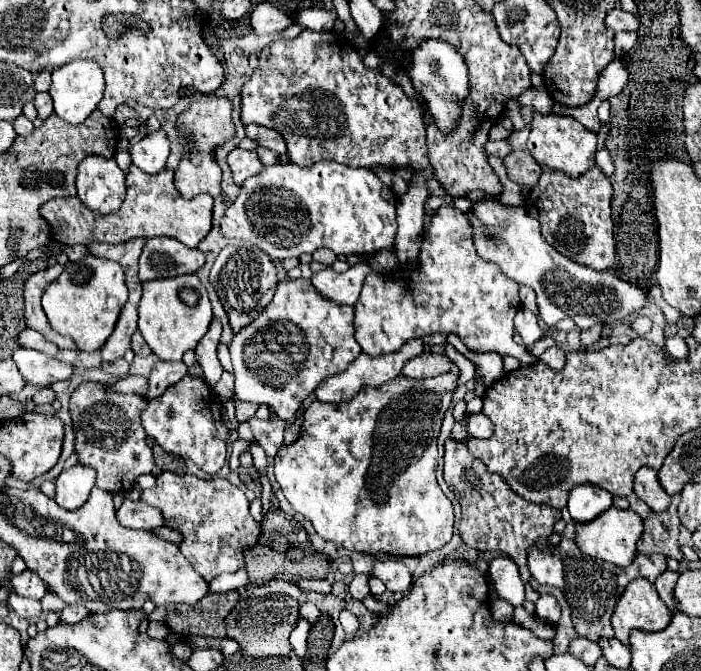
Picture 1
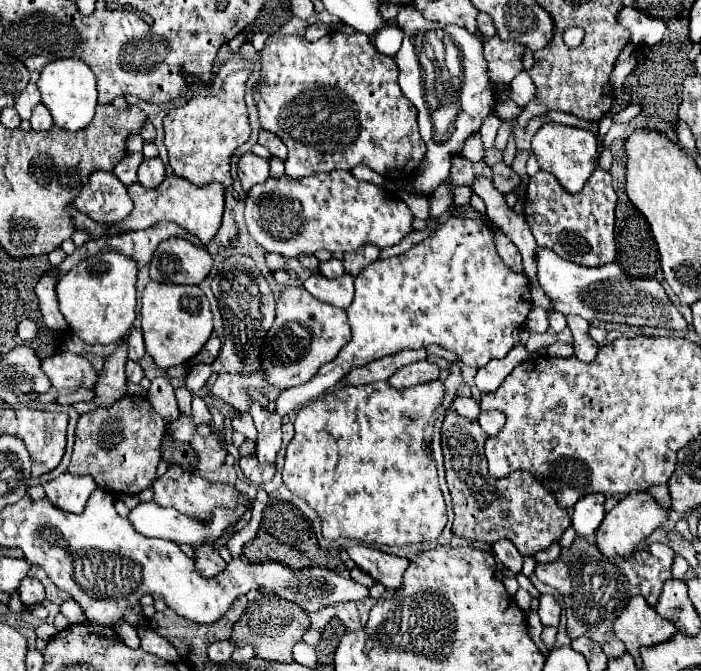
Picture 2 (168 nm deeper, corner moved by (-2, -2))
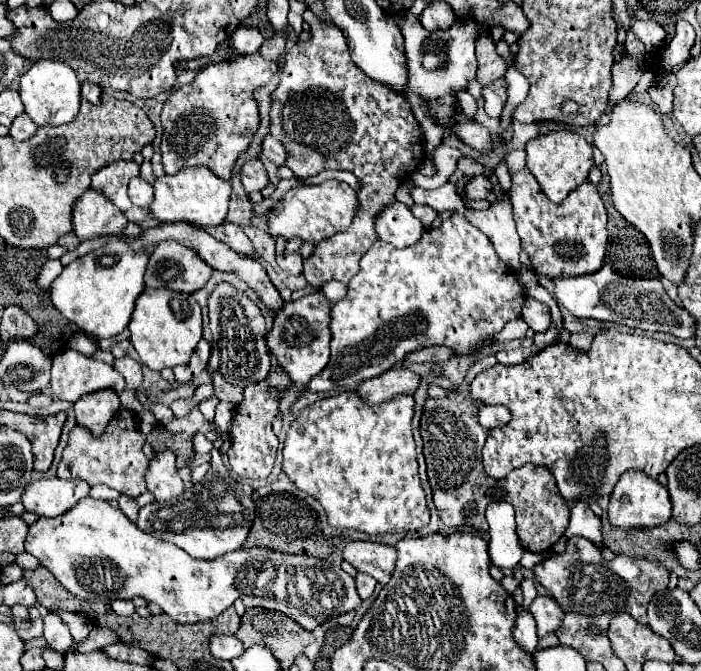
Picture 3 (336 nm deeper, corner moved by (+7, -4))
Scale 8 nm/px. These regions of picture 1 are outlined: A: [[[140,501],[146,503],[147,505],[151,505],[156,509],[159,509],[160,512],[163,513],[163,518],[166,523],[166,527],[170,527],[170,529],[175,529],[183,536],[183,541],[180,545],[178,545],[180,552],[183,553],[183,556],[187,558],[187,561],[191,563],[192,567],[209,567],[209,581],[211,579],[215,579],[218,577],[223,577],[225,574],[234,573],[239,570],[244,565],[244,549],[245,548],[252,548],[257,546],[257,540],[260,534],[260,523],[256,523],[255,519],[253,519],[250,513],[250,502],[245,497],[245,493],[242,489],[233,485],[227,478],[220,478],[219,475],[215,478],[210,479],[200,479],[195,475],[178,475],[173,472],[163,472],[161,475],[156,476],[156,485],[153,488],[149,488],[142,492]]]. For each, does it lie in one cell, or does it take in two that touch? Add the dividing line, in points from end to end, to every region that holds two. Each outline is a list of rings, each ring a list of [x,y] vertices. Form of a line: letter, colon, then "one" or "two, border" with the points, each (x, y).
A: one

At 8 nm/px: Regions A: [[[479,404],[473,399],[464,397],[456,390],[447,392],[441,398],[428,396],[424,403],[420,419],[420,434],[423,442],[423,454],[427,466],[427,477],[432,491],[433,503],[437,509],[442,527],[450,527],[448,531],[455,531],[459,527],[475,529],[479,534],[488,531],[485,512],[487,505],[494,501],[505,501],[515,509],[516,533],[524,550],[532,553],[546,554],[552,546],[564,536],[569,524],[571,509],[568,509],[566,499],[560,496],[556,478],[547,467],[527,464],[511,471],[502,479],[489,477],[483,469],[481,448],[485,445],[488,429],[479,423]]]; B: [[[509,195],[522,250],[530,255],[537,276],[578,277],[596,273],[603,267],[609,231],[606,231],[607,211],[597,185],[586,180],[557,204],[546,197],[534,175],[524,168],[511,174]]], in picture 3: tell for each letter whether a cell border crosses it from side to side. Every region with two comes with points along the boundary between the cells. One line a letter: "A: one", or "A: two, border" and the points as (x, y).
A: one
B: one

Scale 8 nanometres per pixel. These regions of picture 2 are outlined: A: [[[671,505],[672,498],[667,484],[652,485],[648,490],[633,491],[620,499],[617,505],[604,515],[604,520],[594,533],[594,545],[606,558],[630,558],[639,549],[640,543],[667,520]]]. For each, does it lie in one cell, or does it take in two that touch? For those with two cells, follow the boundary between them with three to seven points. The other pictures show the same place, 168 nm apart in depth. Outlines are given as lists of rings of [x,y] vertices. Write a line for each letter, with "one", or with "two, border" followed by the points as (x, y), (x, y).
A: two, border (648, 490), (647, 492), (652, 498), (667, 510)

